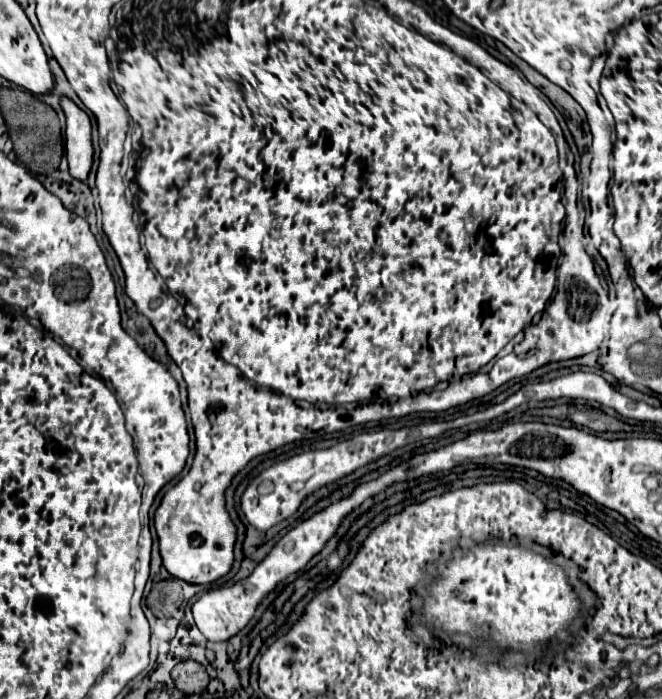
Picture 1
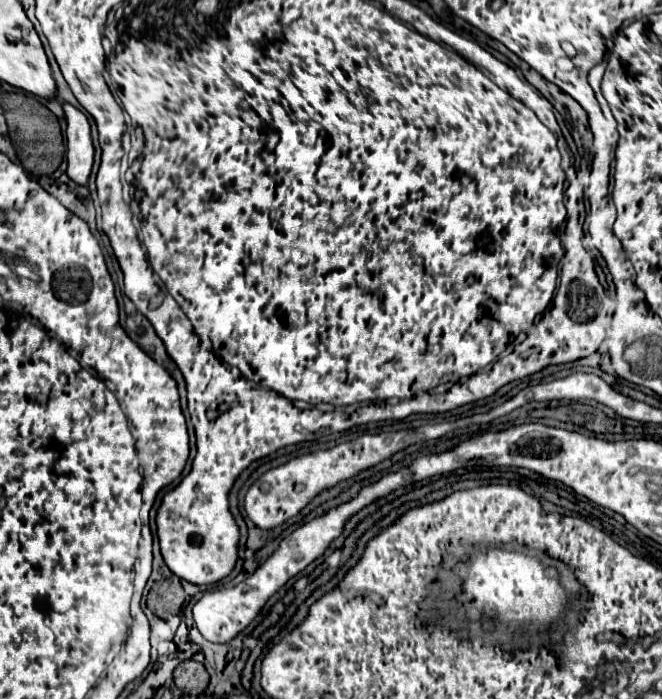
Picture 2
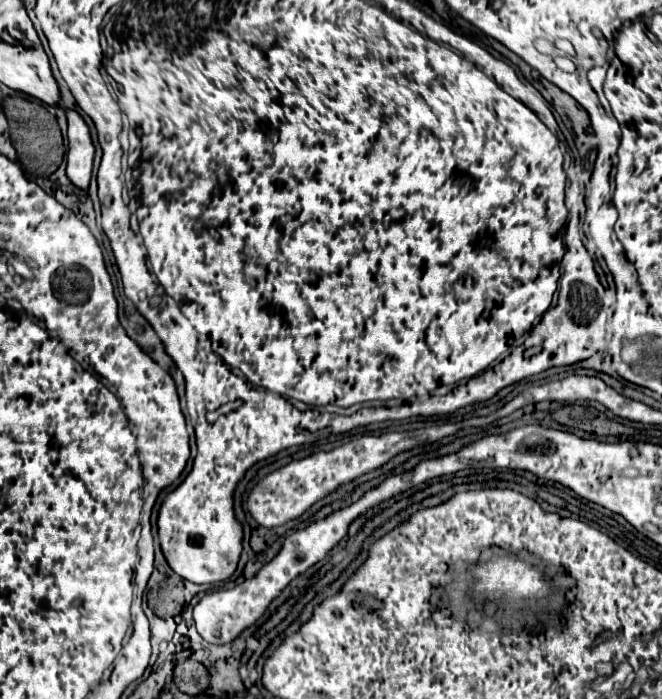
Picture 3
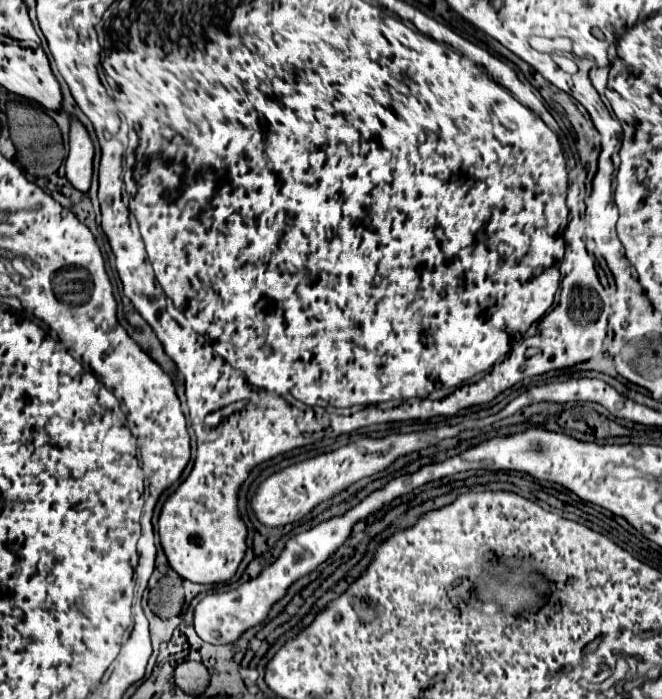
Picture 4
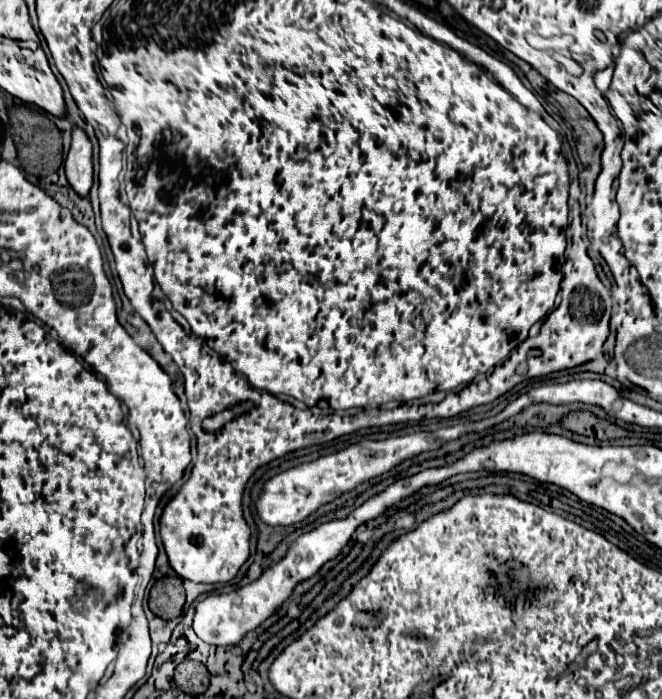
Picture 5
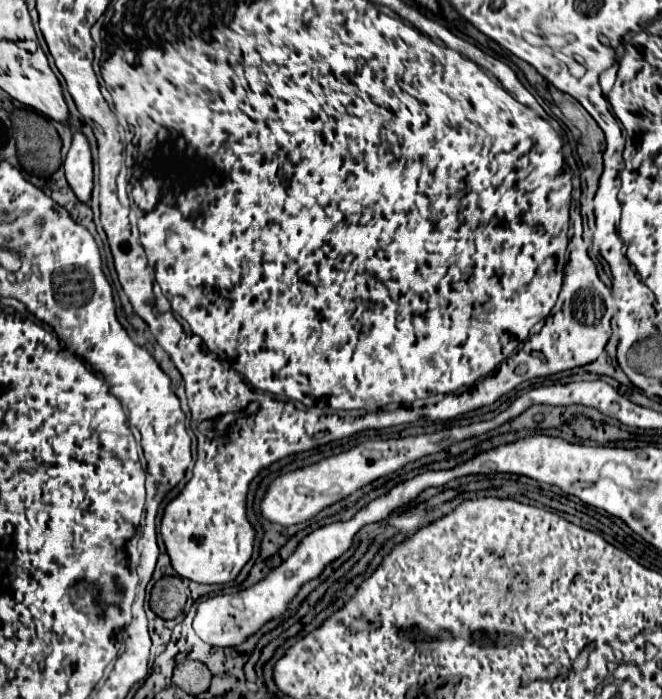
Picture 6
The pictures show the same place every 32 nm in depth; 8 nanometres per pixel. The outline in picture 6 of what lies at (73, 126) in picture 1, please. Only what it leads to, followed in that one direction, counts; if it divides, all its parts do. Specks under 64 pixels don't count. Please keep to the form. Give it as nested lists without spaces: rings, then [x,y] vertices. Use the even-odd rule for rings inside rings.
[[[74,132],[70,152],[64,160],[66,180],[74,194],[82,202],[90,202],[92,192],[92,152],[86,136],[82,132]]]

